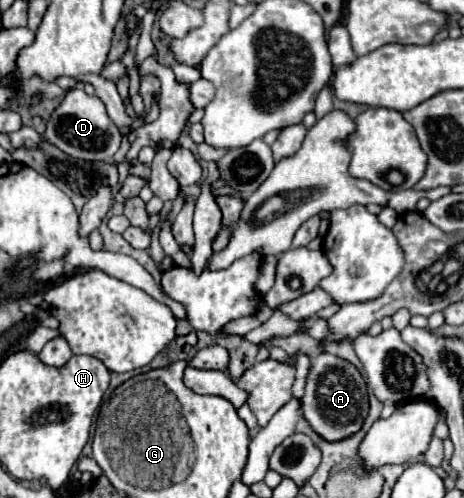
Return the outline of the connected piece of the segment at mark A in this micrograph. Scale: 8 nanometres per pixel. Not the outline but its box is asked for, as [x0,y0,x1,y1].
[300,353,368,441]

